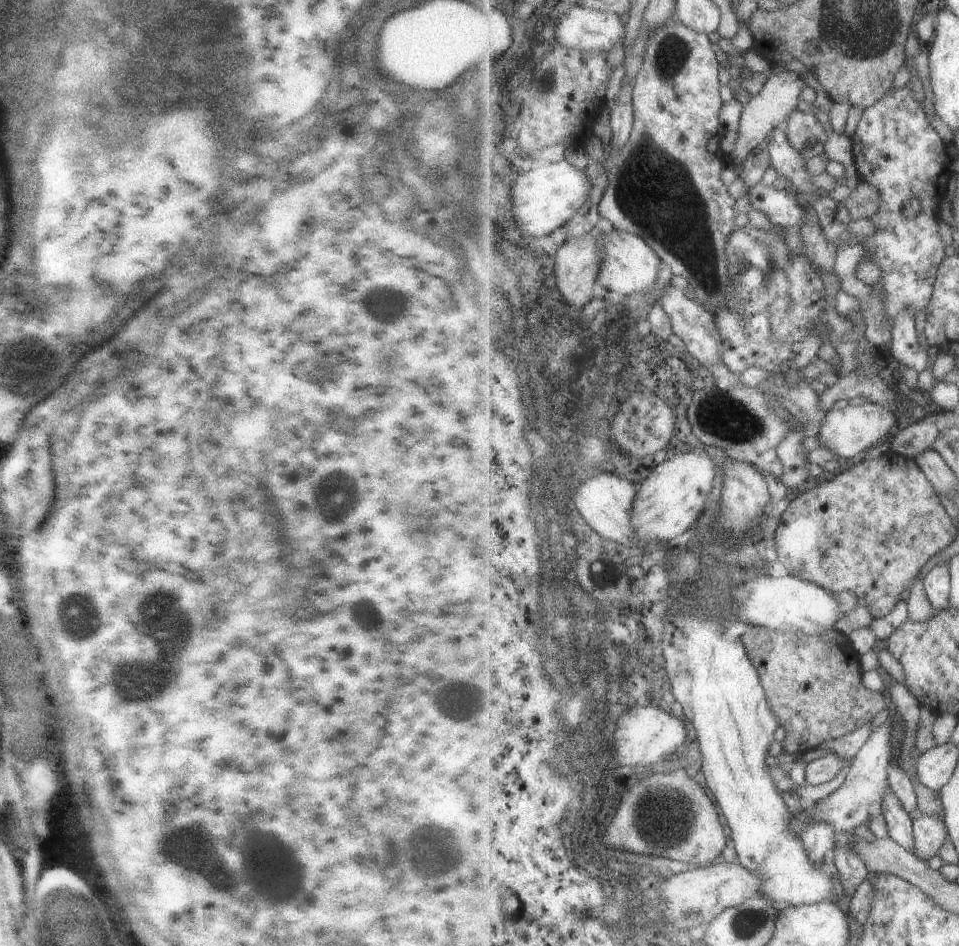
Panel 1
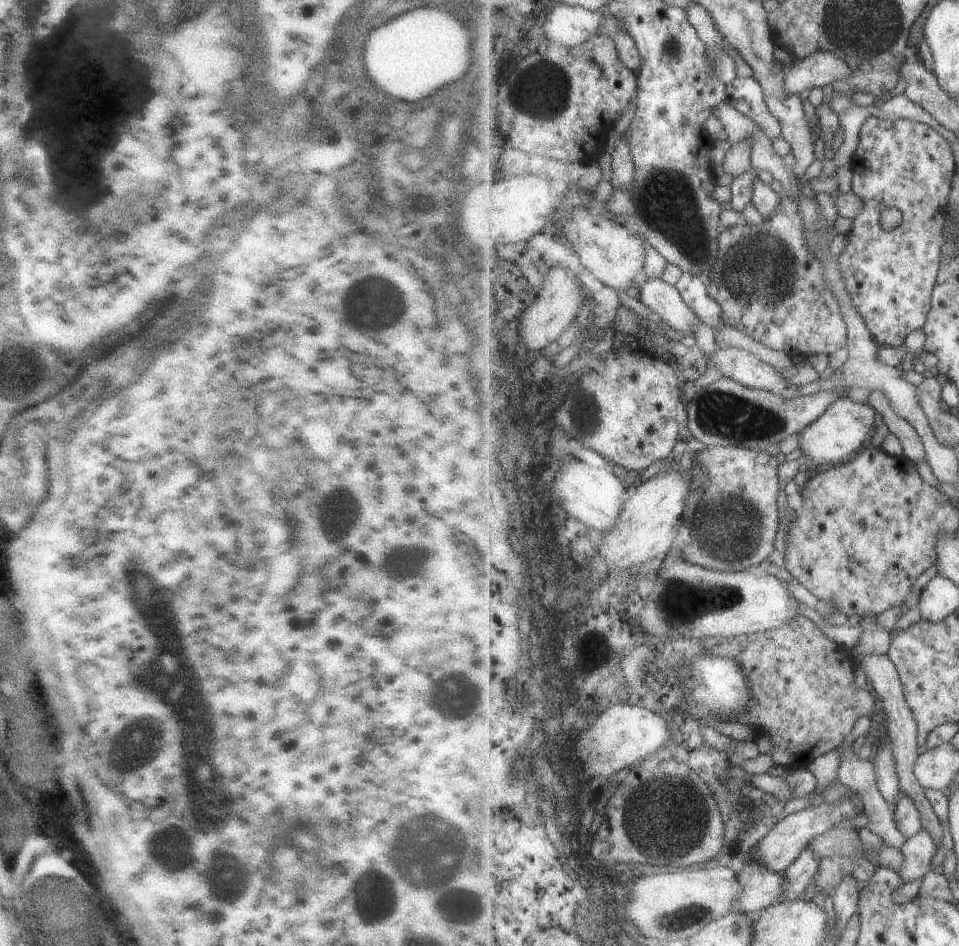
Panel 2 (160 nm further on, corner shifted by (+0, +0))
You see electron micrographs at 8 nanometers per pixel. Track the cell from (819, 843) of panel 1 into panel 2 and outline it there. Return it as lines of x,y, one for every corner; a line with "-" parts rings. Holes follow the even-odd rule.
808,846
797,860
784,872
784,891
780,901
794,901
803,897
807,886
814,882
820,865
817,856

